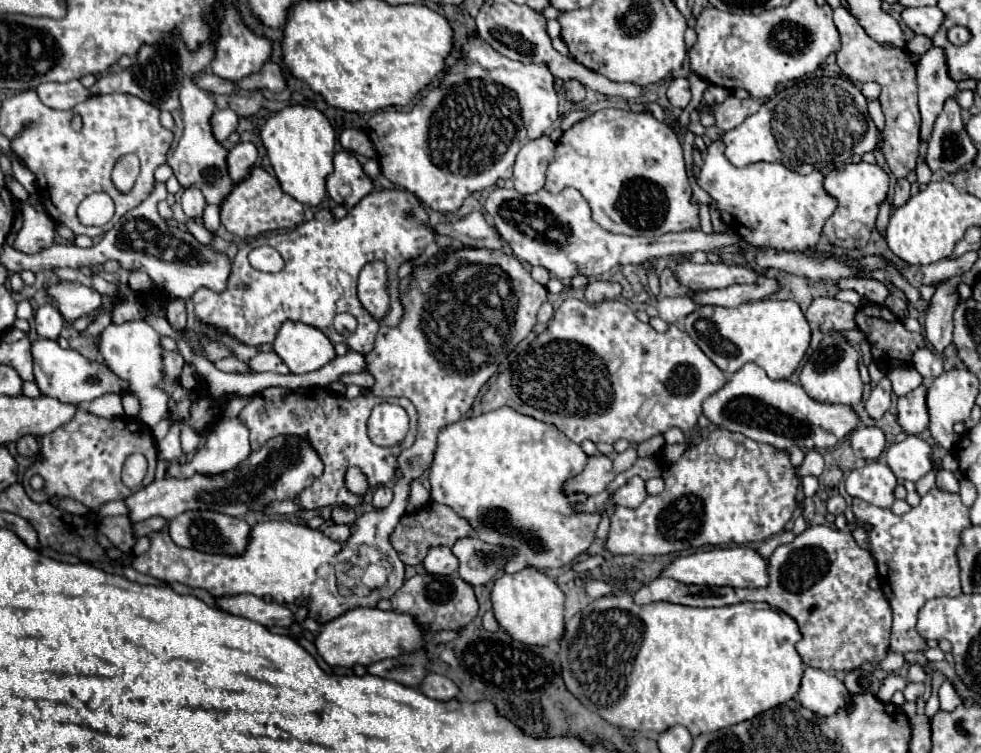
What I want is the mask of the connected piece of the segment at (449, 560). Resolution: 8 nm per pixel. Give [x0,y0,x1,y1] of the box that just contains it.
[423,547,459,575]

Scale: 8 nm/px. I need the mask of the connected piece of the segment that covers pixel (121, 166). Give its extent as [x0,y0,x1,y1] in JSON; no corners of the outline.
[113,155,139,191]

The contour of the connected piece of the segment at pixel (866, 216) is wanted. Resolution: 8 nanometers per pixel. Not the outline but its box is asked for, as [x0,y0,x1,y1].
[823,163,889,249]

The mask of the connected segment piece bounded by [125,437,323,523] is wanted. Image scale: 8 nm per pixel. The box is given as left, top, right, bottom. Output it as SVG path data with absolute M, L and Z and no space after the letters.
M275 437L259 451L251 453L237 469L223 475L195 475L191 479L155 479L151 485L129 495L125 505L129 509L129 521L139 523L149 517L165 517L167 521L183 511L217 511L231 517L241 517L249 511L261 509L265 503L279 499L295 499L303 487L311 485L311 479L323 471L319 455L295 437Z

